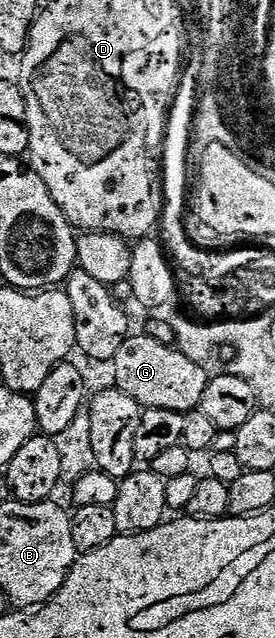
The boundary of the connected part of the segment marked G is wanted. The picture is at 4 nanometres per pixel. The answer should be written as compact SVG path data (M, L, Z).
M146 334L135 335L128 335L121 350L117 350L113 361L114 387L129 394L129 398L136 400L144 409L160 408L184 414L195 412L202 405L207 390L208 369L194 364L178 347L157 342Z

